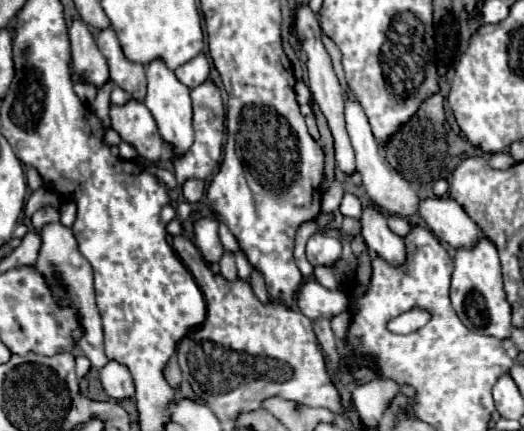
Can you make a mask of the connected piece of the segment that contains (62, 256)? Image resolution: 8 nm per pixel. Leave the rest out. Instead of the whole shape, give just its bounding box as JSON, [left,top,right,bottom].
[35,222,109,368]

